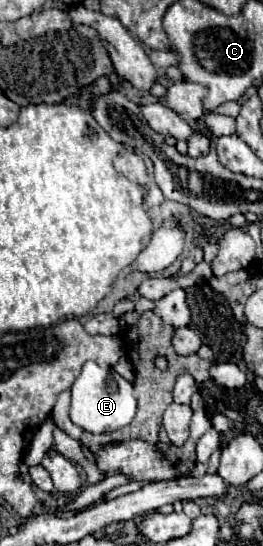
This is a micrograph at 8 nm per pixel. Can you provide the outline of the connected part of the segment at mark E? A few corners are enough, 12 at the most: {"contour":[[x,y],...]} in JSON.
{"contour":[[87,361],[71,385],[71,421],[101,435],[127,427],[133,385]]}

